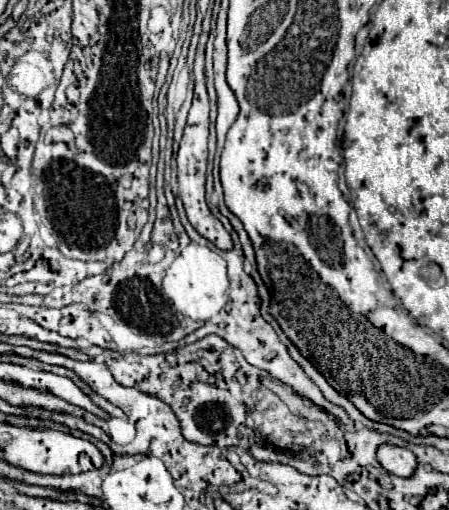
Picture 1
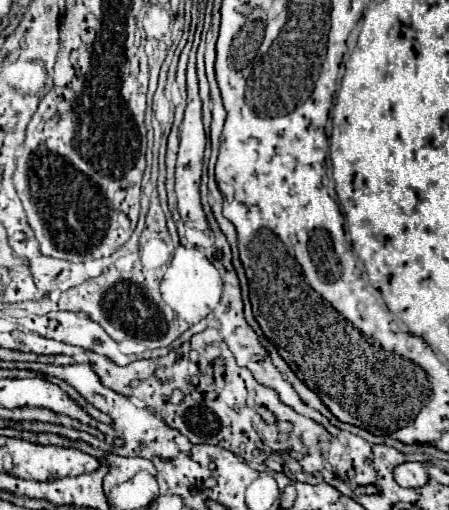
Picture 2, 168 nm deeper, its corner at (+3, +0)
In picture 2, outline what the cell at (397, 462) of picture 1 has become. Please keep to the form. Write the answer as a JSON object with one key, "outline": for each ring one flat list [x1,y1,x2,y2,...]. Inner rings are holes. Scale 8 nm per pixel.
{"outline":[[406,462,396,466,394,478,402,488,420,488,428,482,428,470,420,462]]}

